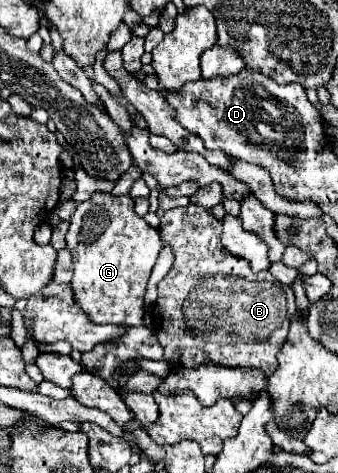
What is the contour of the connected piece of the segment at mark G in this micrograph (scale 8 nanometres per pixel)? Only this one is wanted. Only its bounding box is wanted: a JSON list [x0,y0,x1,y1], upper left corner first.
[66,192,162,326]

